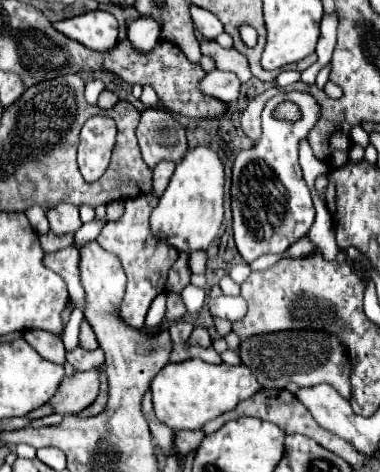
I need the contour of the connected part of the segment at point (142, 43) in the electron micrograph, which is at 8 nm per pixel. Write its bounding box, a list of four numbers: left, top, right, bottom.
[127,17,159,53]

